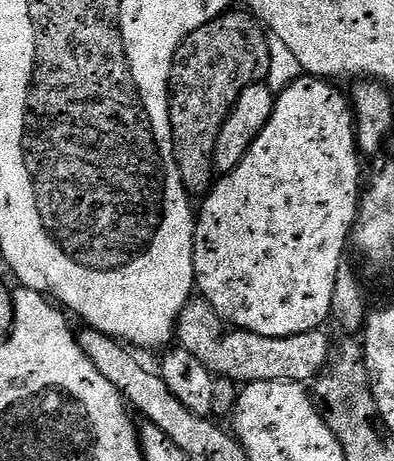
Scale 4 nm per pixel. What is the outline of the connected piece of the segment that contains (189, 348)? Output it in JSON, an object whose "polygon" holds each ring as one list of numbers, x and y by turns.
{"polygon":[[194,297,184,305,178,318,176,343,181,350,192,353,192,357,196,357,196,361,200,361,200,365,207,367,219,380,231,379,237,385,256,381,288,381,306,385,317,379,330,361,332,342,324,332,319,329,296,333,292,337,264,337,251,331,228,329,226,320,215,313,210,303]]}

